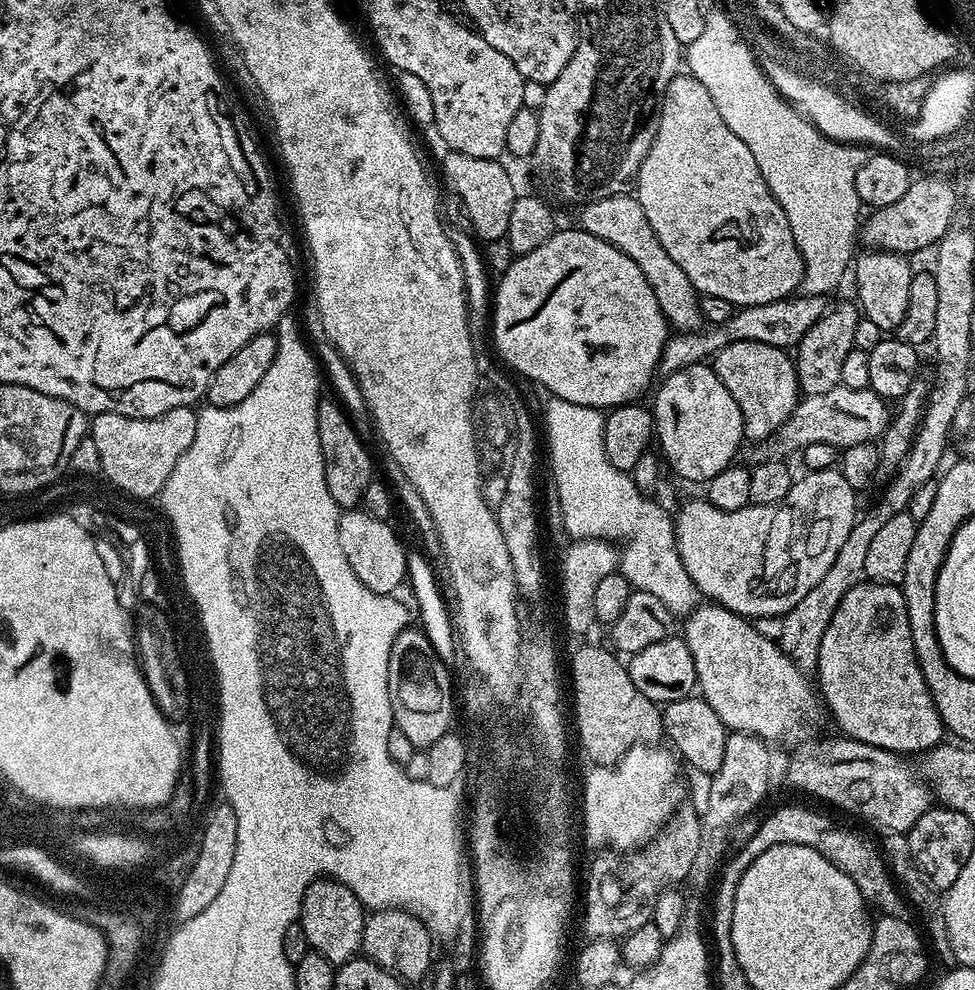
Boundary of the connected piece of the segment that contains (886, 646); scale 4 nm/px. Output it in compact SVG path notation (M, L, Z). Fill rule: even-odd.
M861 582L838 602L830 624L822 636L814 676L820 679L818 695L823 707L836 719L839 731L850 740L857 740L895 754L923 754L945 739L944 722L926 686L926 678L916 660L914 638L910 630L908 607L903 587L895 584Z

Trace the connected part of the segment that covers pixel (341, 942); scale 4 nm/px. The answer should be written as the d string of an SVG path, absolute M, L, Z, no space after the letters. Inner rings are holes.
M317 878L308 885L300 903L298 922L311 951L322 954L334 966L345 964L361 951L364 942L366 909L346 885L331 878Z

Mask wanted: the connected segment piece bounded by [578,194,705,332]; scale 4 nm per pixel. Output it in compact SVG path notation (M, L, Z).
M621 194L596 200L593 204L583 205L579 209L579 227L594 234L594 238L602 238L602 242L610 242L626 258L638 265L638 270L646 274L646 282L650 282L650 290L654 290L654 298L658 298L658 306L662 310L664 319L676 332L699 332L705 323L700 312L700 296L696 288L686 278L682 266L666 254L662 242L658 242L658 234L654 234L654 226L650 226L650 218L646 218L646 210L637 202L635 195Z

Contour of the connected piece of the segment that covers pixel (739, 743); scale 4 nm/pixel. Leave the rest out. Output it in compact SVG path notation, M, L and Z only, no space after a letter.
M745 732L729 733L726 751L723 754L722 765L711 780L708 788L708 805L704 808L702 824L705 829L720 832L727 824L743 818L747 812L752 812L760 804L760 799L768 792L772 774L771 748L758 736Z

